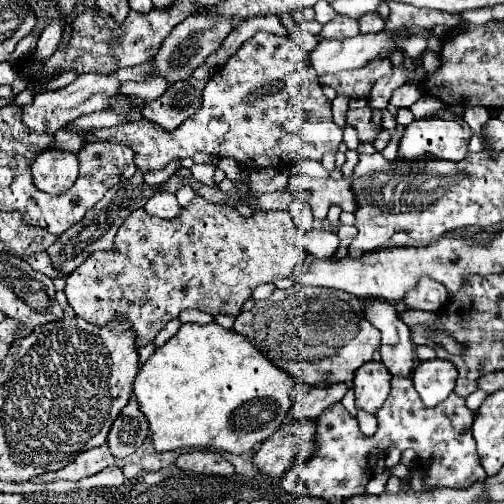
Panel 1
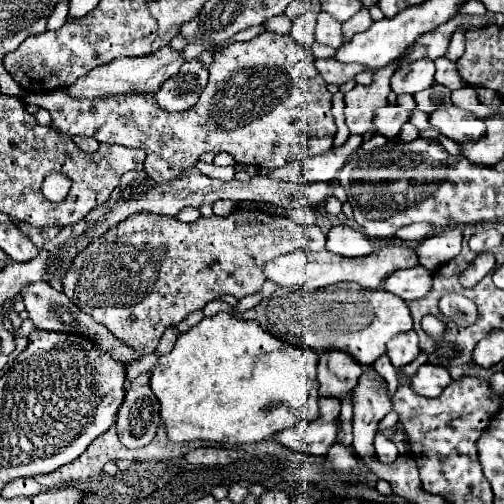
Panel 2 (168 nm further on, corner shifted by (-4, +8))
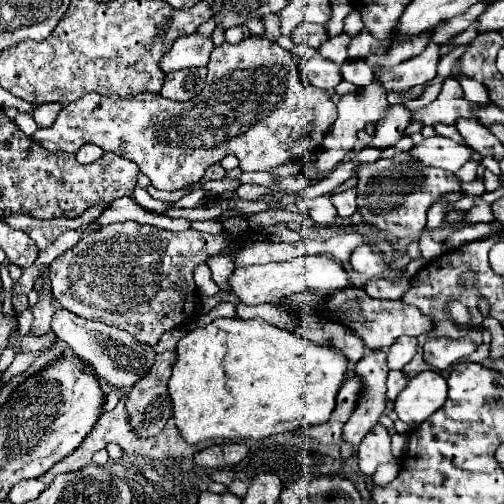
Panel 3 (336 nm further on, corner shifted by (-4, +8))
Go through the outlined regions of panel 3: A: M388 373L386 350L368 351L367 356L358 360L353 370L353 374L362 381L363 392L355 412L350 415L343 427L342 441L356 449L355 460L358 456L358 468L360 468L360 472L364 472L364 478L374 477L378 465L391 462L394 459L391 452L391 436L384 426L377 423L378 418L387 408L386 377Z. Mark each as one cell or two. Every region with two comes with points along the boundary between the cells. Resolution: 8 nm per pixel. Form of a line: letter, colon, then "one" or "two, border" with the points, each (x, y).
A: two, border (377, 423), (356, 446), (356, 449)

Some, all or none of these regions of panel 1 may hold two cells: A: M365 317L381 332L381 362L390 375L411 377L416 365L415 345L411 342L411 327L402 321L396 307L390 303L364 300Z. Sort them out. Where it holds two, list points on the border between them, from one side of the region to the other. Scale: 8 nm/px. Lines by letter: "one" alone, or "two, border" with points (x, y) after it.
A: one

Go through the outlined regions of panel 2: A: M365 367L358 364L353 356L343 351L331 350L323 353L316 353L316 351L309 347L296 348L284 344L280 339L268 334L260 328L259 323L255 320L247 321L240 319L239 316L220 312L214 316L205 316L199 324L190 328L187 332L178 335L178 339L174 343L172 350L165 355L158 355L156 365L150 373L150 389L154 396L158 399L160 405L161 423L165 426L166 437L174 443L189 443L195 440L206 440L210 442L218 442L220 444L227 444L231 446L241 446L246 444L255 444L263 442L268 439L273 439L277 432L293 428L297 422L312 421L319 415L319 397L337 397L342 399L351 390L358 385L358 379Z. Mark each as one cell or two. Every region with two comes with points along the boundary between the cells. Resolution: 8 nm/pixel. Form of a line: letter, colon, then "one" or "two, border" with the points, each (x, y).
A: two, border (319, 353), (316, 364), (317, 392), (319, 396)

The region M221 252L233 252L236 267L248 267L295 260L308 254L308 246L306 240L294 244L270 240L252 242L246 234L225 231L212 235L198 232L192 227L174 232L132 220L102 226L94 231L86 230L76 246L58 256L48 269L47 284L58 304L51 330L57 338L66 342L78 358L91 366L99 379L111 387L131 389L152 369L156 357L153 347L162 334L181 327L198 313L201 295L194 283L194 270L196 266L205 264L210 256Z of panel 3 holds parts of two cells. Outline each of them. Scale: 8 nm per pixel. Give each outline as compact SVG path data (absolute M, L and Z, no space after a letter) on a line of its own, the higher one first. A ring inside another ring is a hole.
M127 220L102 226L94 231L86 230L74 248L66 250L52 262L48 269L47 284L59 307L67 308L69 312L86 320L96 320L129 332L138 342L154 347L164 332L181 327L198 313L201 295L194 283L194 270L196 266L205 264L210 256L221 252L233 252L236 267L248 267L267 262L295 260L308 254L308 246L306 240L294 244L270 240L252 242L246 234L232 234L229 231L212 235L187 227L183 231L174 232Z
M57 307L52 318L51 330L57 338L66 342L78 358L91 366L99 379L111 387L131 389L154 365L156 354L153 347L138 342L129 332L96 320L86 320L69 312L67 308Z

